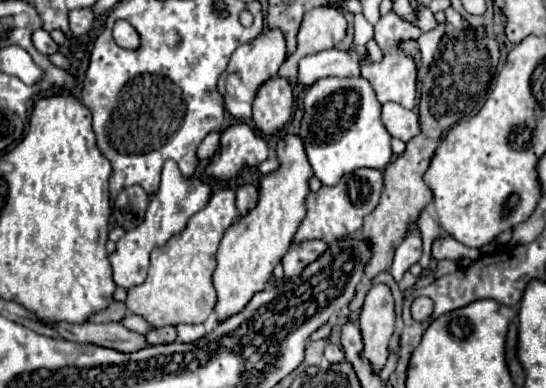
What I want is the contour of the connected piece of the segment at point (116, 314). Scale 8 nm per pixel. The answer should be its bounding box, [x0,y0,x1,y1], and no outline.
[90,301,128,323]

